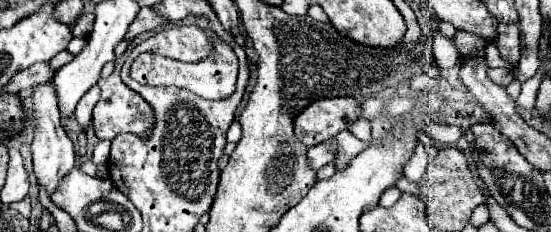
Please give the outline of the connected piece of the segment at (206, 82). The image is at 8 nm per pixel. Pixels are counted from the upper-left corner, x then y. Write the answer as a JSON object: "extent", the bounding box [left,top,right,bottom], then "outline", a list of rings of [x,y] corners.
{"extent":[130,38,238,100],"outline":[[[214,38],[214,54],[202,62],[194,62],[194,64],[184,64],[184,62],[174,62],[172,58],[164,58],[158,54],[140,54],[132,68],[130,74],[134,80],[138,80],[140,84],[148,84],[148,86],[180,86],[186,88],[202,98],[210,98],[210,100],[220,100],[220,98],[228,98],[234,94],[236,90],[236,76],[238,76],[238,60],[234,56],[234,52],[230,50],[230,46],[226,46],[224,42],[218,42]]]}

